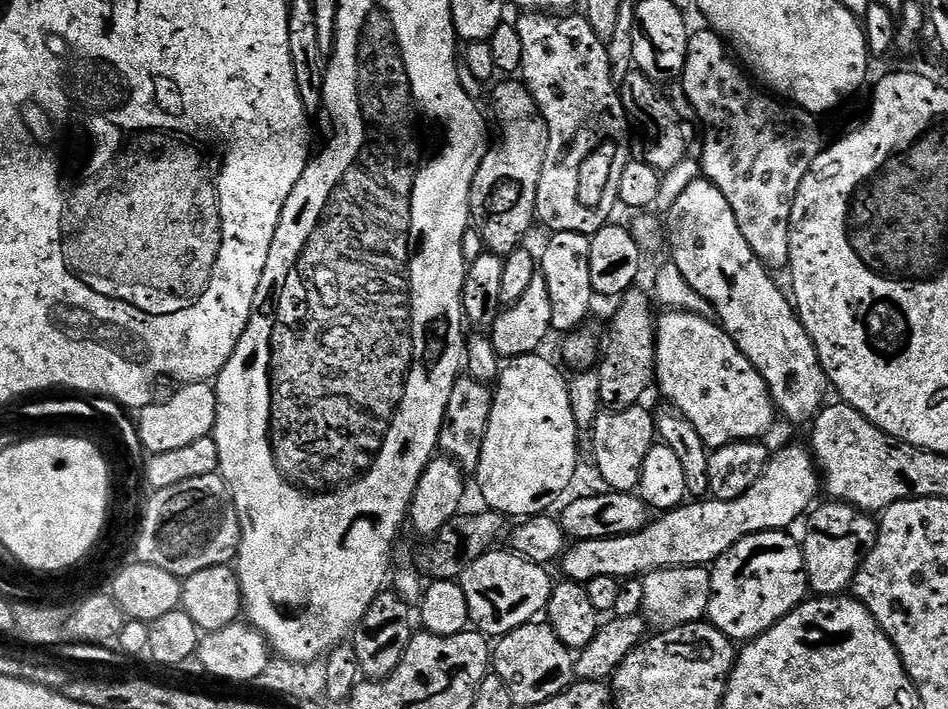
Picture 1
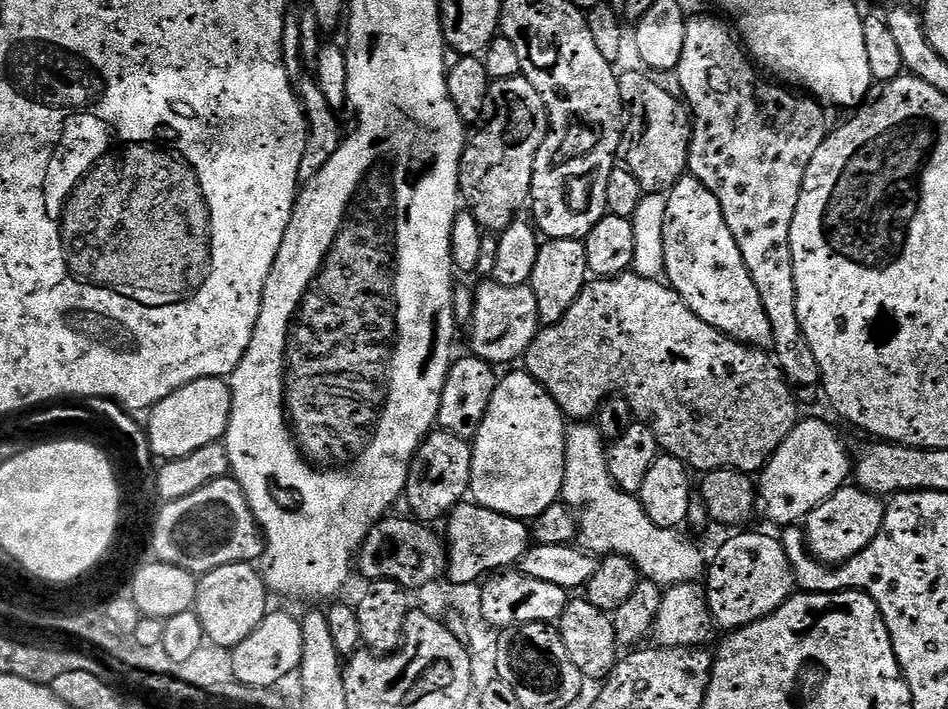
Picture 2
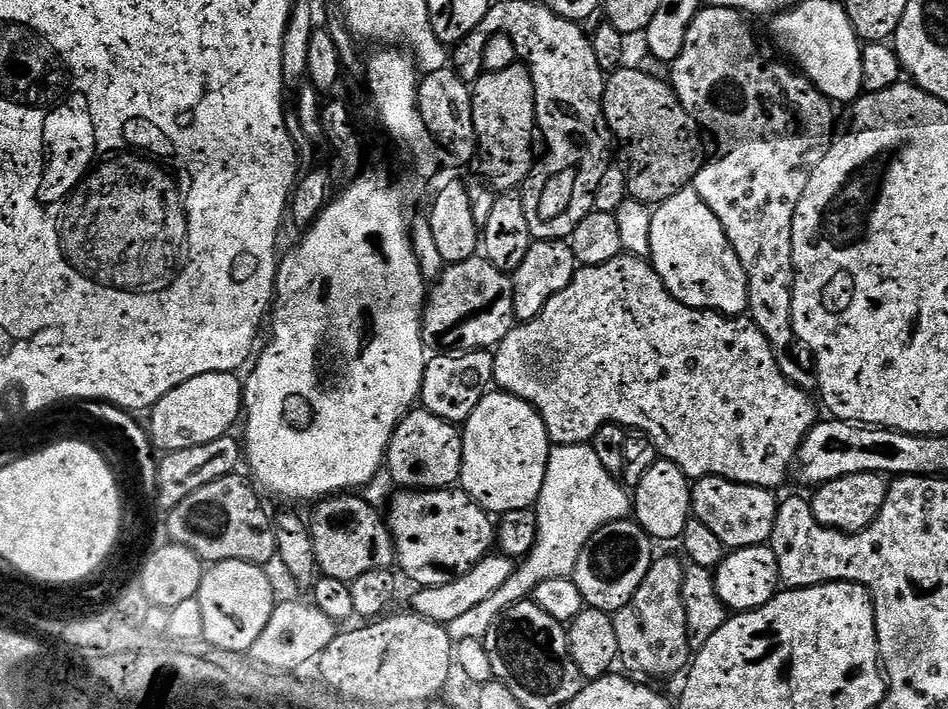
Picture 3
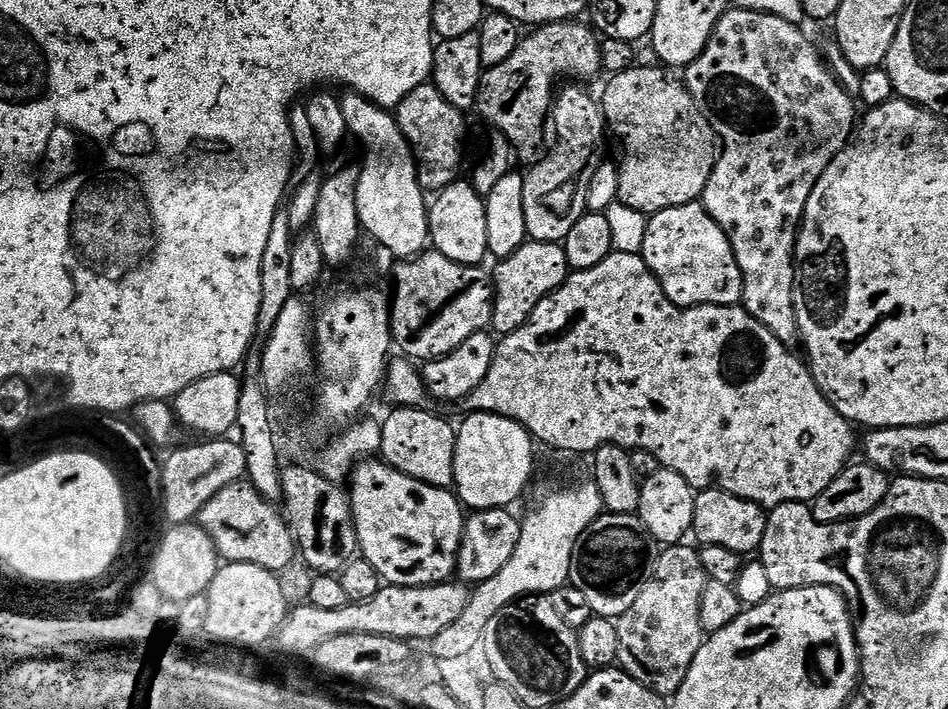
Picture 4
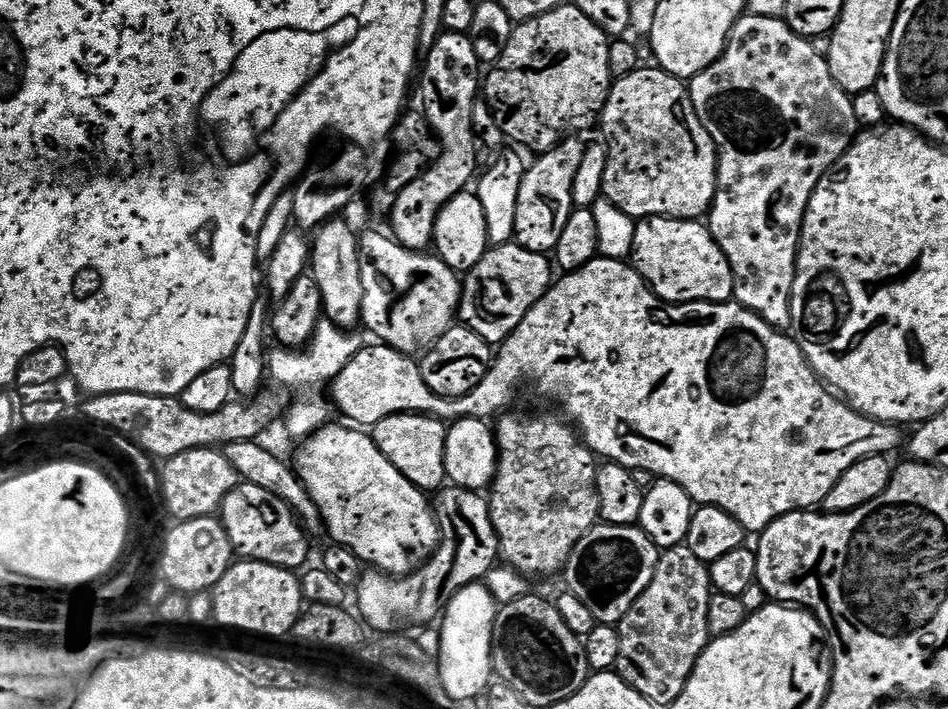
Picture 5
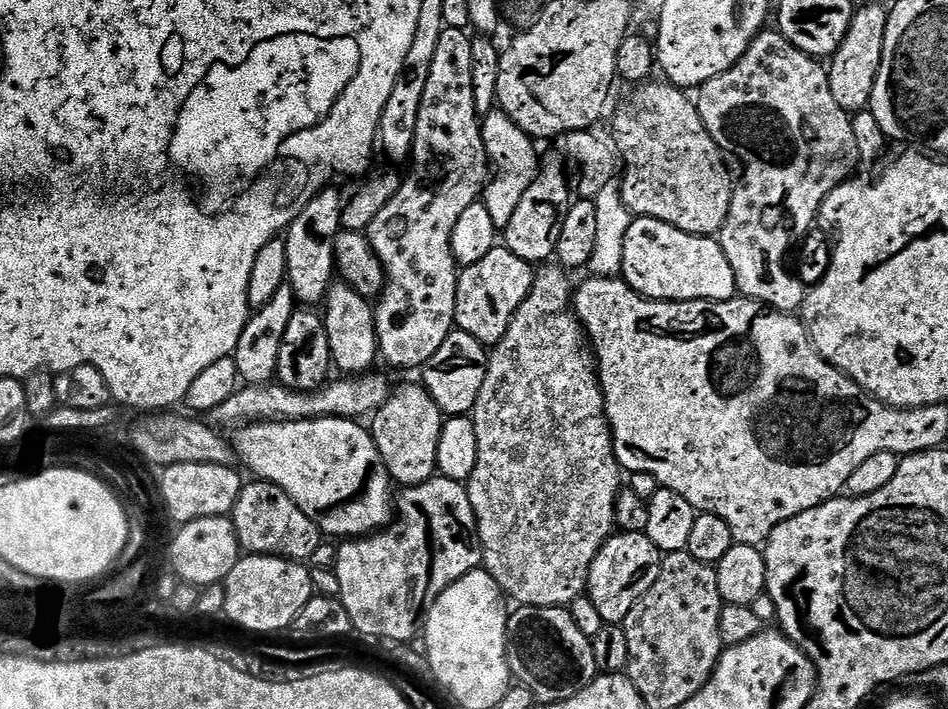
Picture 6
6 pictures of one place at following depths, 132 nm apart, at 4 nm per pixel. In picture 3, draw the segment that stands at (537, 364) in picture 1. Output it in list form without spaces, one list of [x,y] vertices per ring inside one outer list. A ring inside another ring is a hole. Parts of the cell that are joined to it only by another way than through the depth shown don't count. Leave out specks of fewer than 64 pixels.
[[[489,390],[482,402],[474,406],[474,414],[462,426],[462,470],[460,471],[459,487],[468,493],[468,497],[477,500],[489,514],[503,514],[532,508],[542,493],[543,479],[546,478],[547,460],[550,458],[553,443],[548,438],[546,422],[522,398],[509,392]]]

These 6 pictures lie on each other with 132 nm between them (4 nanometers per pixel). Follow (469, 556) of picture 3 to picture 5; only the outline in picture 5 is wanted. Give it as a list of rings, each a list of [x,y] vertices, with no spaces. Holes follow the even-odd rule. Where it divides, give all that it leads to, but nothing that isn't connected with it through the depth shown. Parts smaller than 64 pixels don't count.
[[[329,423],[299,446],[294,467],[300,480],[320,511],[323,527],[335,543],[352,551],[365,565],[388,576],[408,576],[428,562],[440,542],[440,522],[429,497],[414,487],[408,479],[389,462],[386,454],[378,450],[367,431],[356,426],[339,428]]]

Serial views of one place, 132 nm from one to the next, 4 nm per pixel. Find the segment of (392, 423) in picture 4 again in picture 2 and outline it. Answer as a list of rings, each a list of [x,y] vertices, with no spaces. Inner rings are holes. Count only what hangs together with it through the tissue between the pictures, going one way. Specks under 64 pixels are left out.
[[[433,430],[420,443],[408,467],[403,499],[412,507],[411,515],[421,522],[443,521],[469,495],[472,486],[472,446],[465,437]]]

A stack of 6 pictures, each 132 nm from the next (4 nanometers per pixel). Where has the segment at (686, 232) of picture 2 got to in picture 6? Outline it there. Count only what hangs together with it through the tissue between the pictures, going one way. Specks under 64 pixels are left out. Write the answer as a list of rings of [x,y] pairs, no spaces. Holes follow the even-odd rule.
[[[649,216],[635,217],[626,230],[620,276],[647,300],[734,300],[738,296],[734,270],[726,262],[719,239],[691,236]]]

